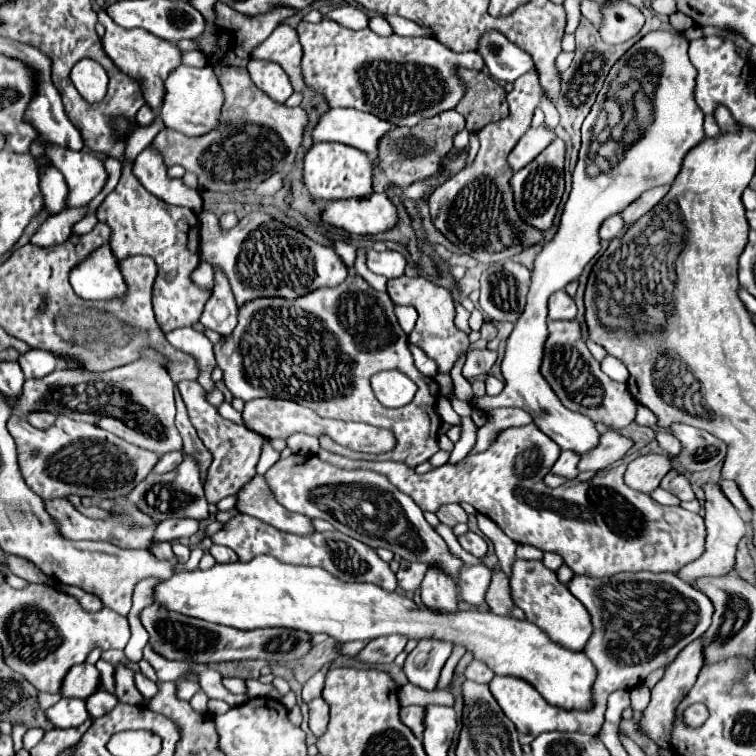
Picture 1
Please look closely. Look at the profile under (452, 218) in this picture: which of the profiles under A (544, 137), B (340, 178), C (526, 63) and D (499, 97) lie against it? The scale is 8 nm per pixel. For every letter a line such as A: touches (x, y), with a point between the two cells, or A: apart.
A: touches (513, 147)
B: apart
C: touches (523, 73)
D: touches (497, 120)

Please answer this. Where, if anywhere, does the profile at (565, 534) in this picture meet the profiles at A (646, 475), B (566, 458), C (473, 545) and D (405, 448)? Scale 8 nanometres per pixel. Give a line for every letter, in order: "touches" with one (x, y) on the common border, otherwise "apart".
A: touches (629, 486)
B: touches (555, 461)
C: apart
D: touches (368, 460)

